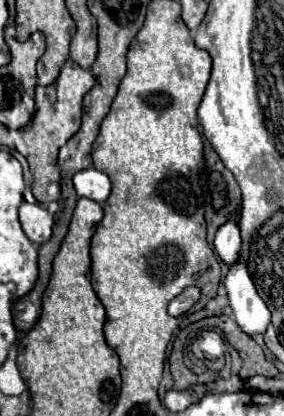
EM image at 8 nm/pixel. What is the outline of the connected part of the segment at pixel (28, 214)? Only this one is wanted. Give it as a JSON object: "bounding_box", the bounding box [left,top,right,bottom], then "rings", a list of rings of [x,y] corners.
{"bounding_box":[19,202,55,246],"rings":[[[23,202],[19,208],[19,220],[27,238],[41,246],[51,238],[55,216],[47,210],[44,204]]]}

